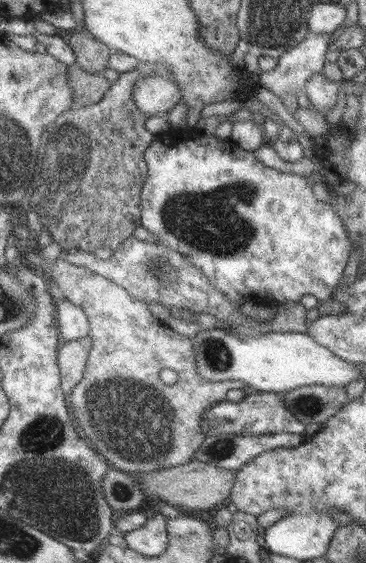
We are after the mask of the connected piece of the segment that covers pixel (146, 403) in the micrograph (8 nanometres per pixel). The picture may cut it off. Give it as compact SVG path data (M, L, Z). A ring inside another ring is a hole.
M60 256L51 268L51 278L64 297L87 311L91 323L93 348L85 376L68 396L82 436L108 459L112 467L128 473L154 473L194 461L195 451L208 439L200 429L200 417L204 417L206 409L226 401L230 389L250 392L250 386L240 380L215 382L204 379L199 374L193 339L174 331L164 320L152 315L145 301L134 297L119 283ZM168 368L178 374L175 384L166 385L160 379L162 369Z

